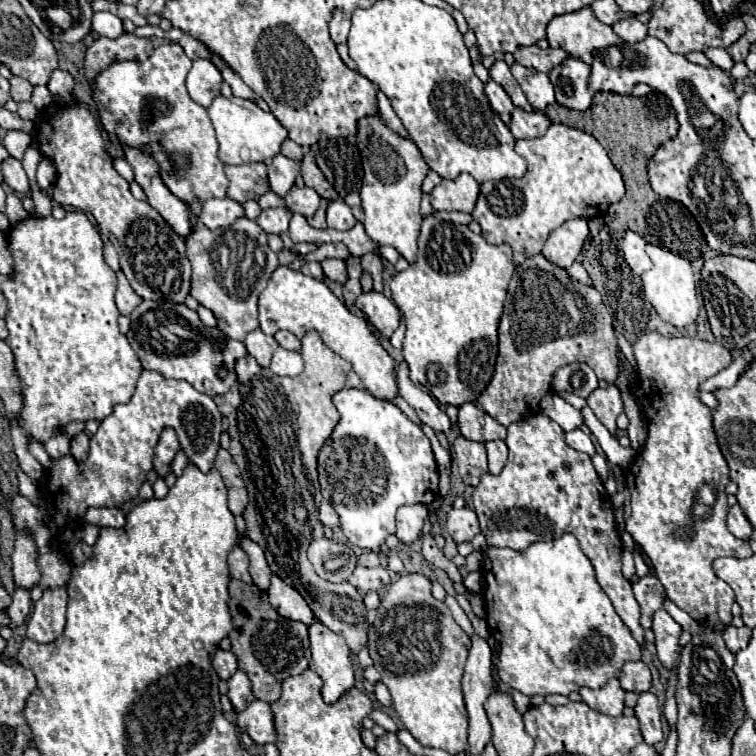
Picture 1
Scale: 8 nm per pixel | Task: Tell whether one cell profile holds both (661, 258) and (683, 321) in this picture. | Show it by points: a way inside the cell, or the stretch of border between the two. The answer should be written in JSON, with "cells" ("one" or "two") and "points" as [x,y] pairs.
{"cells":"one","points":[[672,290]]}

